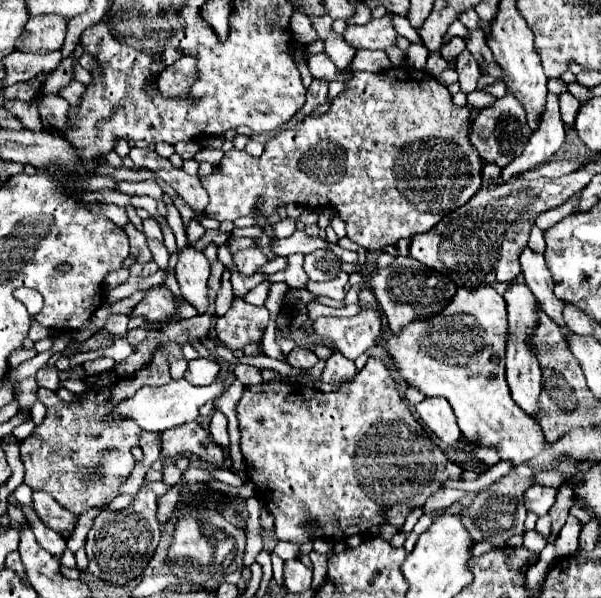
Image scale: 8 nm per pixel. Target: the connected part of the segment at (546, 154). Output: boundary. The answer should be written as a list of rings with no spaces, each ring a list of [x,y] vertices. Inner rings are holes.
[[[549,94],[547,96],[547,110],[545,116],[541,116],[539,128],[531,134],[529,144],[525,146],[525,152],[509,164],[509,168],[503,168],[501,180],[507,182],[515,176],[521,176],[527,170],[533,170],[541,166],[543,162],[551,160],[551,156],[561,148],[565,142],[565,124],[559,114],[559,96]]]

